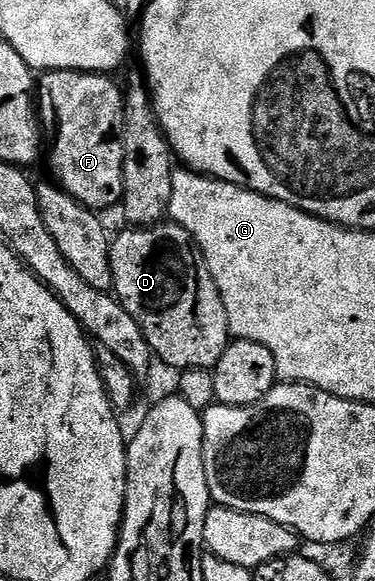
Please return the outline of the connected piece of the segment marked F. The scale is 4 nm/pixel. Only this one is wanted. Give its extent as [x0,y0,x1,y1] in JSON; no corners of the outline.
[37,68,125,210]

